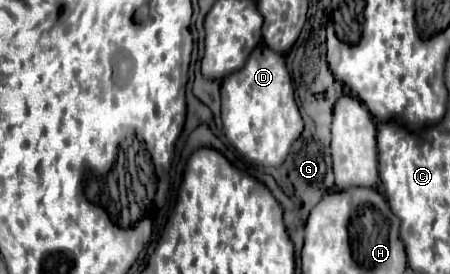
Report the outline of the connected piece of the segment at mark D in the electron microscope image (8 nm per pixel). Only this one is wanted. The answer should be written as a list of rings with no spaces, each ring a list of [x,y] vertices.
[[[260,45],[240,71],[222,81],[222,121],[228,141],[246,159],[264,167],[280,167],[286,161],[304,125],[282,55]]]

